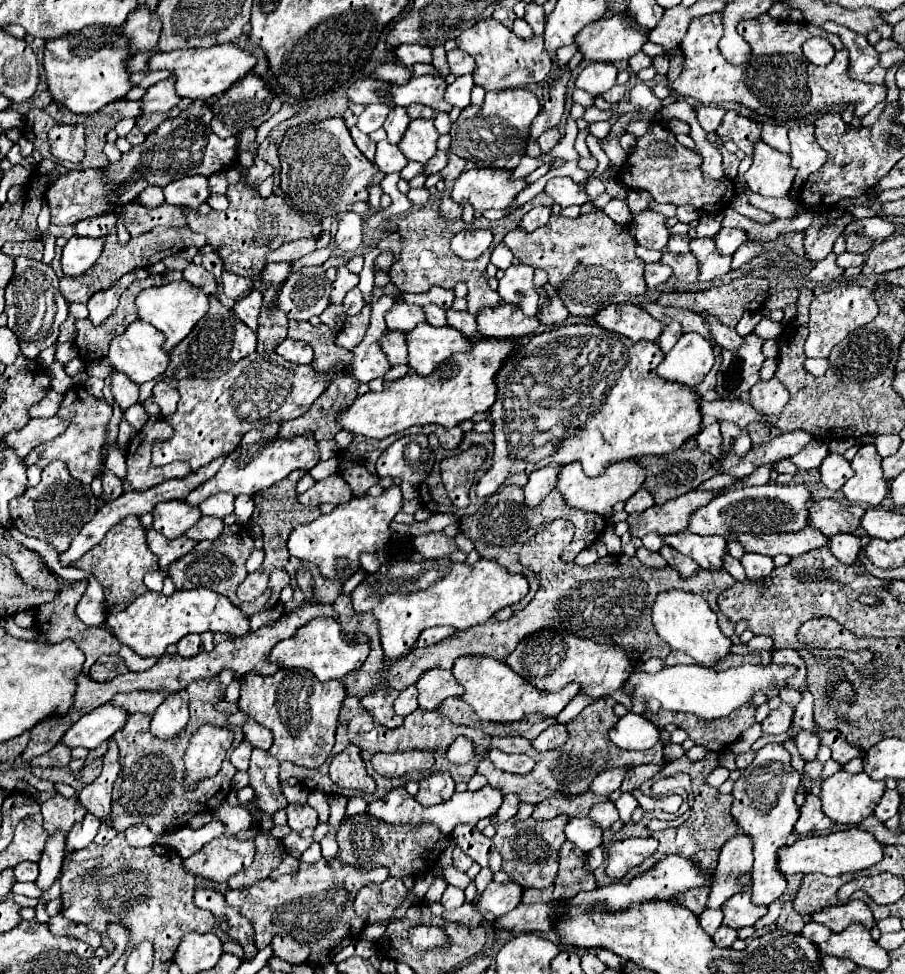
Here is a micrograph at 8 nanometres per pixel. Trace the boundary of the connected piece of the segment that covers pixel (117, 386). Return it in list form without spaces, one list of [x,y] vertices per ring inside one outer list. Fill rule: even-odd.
[[[116,372],[116,374],[112,374],[112,394],[114,394],[114,400],[118,402],[118,406],[122,410],[126,410],[128,406],[138,402],[140,388],[126,374]]]

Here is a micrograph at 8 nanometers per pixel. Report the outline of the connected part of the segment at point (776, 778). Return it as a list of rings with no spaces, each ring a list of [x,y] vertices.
[[[766,744],[762,750],[758,750],[754,762],[742,772],[742,776],[736,780],[732,796],[732,816],[736,818],[742,832],[752,836],[754,840],[754,868],[752,868],[752,902],[758,906],[770,906],[774,900],[778,900],[786,890],[784,876],[776,870],[776,852],[780,846],[788,842],[788,834],[792,832],[796,820],[798,820],[798,808],[794,804],[794,796],[800,784],[800,774],[790,764],[790,754],[782,744]]]

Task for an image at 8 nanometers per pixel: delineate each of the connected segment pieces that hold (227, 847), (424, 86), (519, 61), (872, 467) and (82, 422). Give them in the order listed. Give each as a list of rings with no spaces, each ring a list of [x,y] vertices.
[[[218,836],[204,844],[196,854],[182,860],[186,872],[202,876],[212,882],[226,882],[232,874],[246,870],[254,858],[252,840],[234,840],[228,836]]]
[[[412,76],[408,84],[392,84],[390,92],[392,92],[392,106],[410,106],[414,102],[424,104],[424,106],[432,106],[436,113],[452,110],[452,106],[444,100],[444,78],[436,80],[436,78],[428,78],[428,76],[415,77]]]
[[[494,18],[476,22],[470,30],[462,32],[456,38],[456,42],[460,50],[468,52],[476,60],[474,82],[482,86],[486,92],[502,92],[508,88],[524,88],[528,84],[542,82],[552,68],[552,60],[544,48],[542,36],[534,36],[532,40],[522,40]]]
[[[872,444],[860,446],[852,464],[854,476],[842,486],[844,496],[854,504],[878,506],[888,494],[888,484],[882,478],[882,458]]]
[[[72,386],[64,394],[64,400],[62,400],[60,410],[58,410],[56,416],[68,420],[70,422],[68,428],[60,436],[56,436],[54,440],[36,446],[24,458],[24,464],[26,466],[36,464],[38,468],[44,470],[44,466],[48,466],[48,462],[54,462],[58,458],[58,460],[64,460],[64,464],[68,466],[72,478],[90,484],[94,480],[94,476],[98,474],[100,452],[102,452],[102,446],[104,446],[104,430],[106,430],[106,424],[112,416],[112,406],[106,400],[98,400],[92,394],[88,394],[88,390],[84,386]]]

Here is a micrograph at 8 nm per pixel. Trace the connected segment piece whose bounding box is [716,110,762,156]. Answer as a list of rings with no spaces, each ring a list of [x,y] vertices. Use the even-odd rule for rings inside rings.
[[[728,110],[724,122],[718,127],[716,133],[721,137],[730,138],[746,156],[752,156],[752,146],[762,140],[760,130],[762,124],[738,116],[734,110]]]

